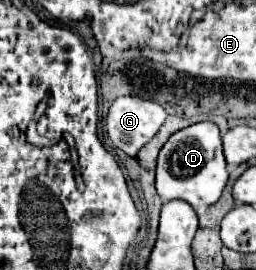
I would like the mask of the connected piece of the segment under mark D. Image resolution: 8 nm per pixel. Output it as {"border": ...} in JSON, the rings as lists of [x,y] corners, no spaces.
{"border":[[[203,121],[187,129],[181,129],[169,137],[169,143],[163,145],[157,161],[157,193],[163,201],[183,199],[193,209],[209,207],[217,203],[223,187],[227,185],[229,173],[223,157],[221,135],[215,123]]]}

